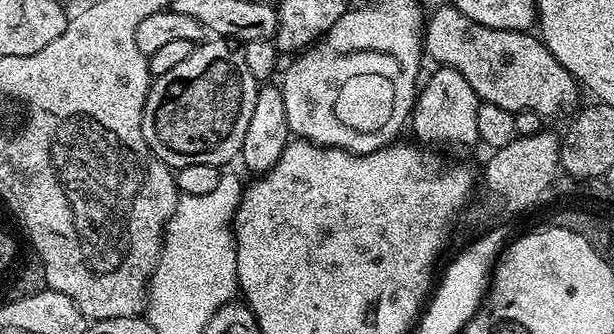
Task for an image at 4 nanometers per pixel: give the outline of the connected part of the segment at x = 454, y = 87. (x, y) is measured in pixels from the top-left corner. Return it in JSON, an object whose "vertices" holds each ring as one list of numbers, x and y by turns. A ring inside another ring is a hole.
{"vertices":[[437,66,434,71,434,74,426,82,424,79,423,85,418,89,411,115,411,130,413,126,414,134,412,137,418,143,424,144,429,148,441,148,437,146,469,146,472,142,476,143,478,136,475,128,475,112,479,101,477,93,474,92,471,84,467,84,467,80,455,68]]}

